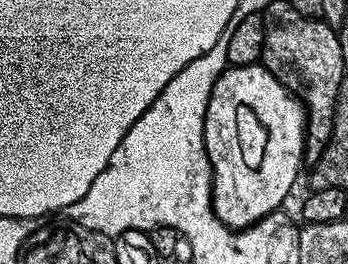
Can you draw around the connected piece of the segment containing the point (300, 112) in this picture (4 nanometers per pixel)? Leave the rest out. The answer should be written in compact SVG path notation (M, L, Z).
M258 63L255 65L234 65L226 68L224 73L219 75L215 87L209 96L207 111L205 112L205 150L209 156L209 161L213 165L213 213L222 223L228 225L230 229L248 229L250 225L256 225L261 218L269 213L278 212L285 201L285 196L293 189L293 184L297 181L297 172L303 166L305 156L305 106L293 96L289 90L284 89L271 75L265 70L265 66Z

